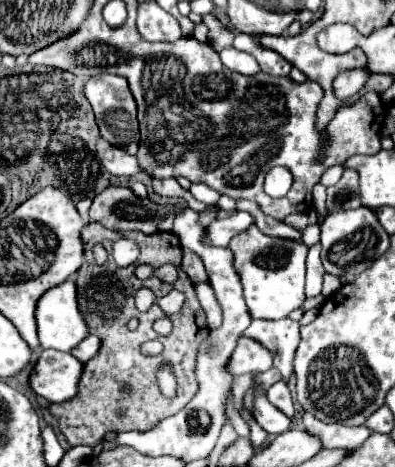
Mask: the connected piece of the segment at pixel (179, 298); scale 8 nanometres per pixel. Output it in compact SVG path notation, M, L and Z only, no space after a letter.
M172 290L162 298L154 297L154 302L159 304L167 316L171 316L174 313L178 312L184 303L184 300L184 294L177 290Z

